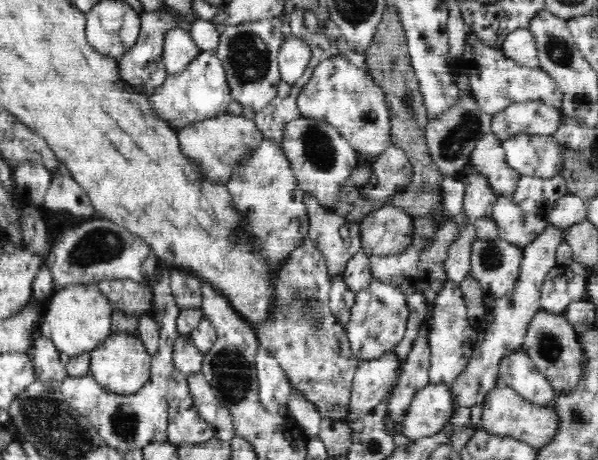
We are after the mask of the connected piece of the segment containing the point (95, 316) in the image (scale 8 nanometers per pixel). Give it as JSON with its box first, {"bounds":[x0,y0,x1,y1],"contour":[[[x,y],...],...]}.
{"bounds":[43,284,113,357],"contour":[[[73,284],[53,292],[52,296],[47,300],[43,322],[49,324],[51,339],[53,339],[53,343],[55,343],[59,352],[63,352],[63,354],[67,354],[69,357],[75,357],[90,353],[112,335],[111,316],[113,316],[113,309],[109,299],[99,290],[97,285]]]}

